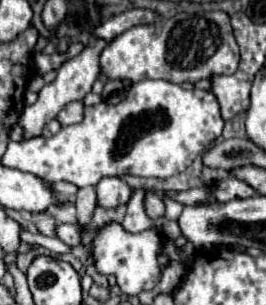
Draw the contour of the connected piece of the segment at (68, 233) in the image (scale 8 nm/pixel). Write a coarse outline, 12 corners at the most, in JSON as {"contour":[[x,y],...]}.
{"contour":[[71,223],[57,225],[55,233],[65,245],[79,245],[81,237]]}

